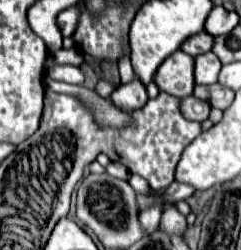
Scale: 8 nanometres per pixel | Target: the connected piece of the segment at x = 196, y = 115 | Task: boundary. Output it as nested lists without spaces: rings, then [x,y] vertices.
[[[189,95],[187,99],[181,99],[179,103],[179,109],[181,109],[181,115],[189,121],[205,121],[209,117],[209,105],[203,101],[199,101],[197,97]]]

